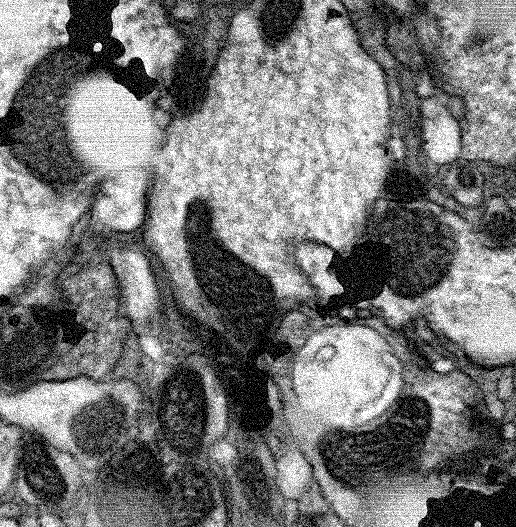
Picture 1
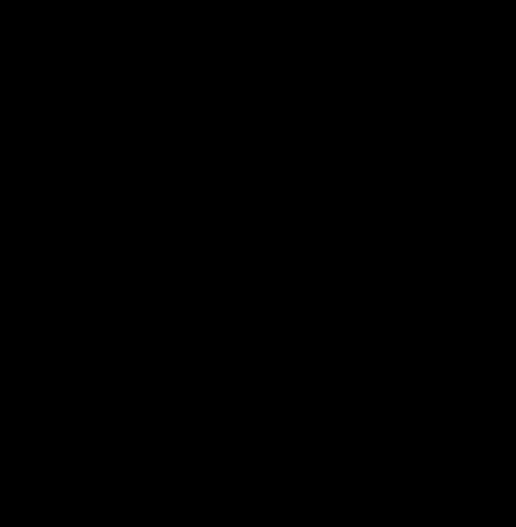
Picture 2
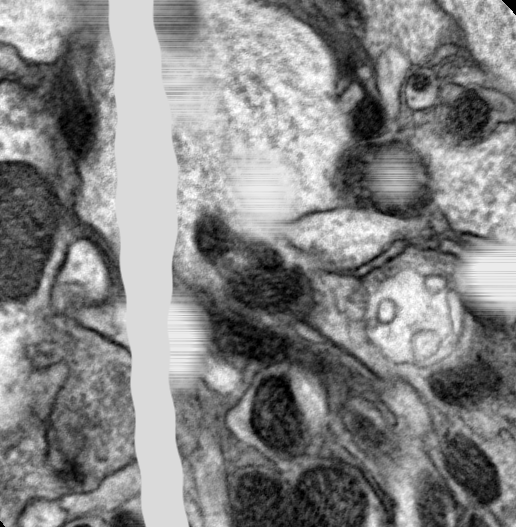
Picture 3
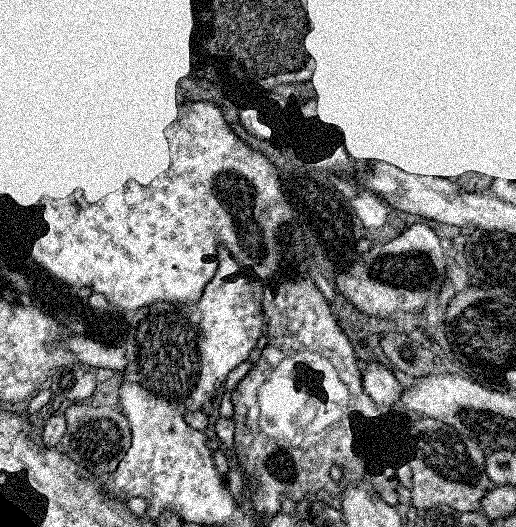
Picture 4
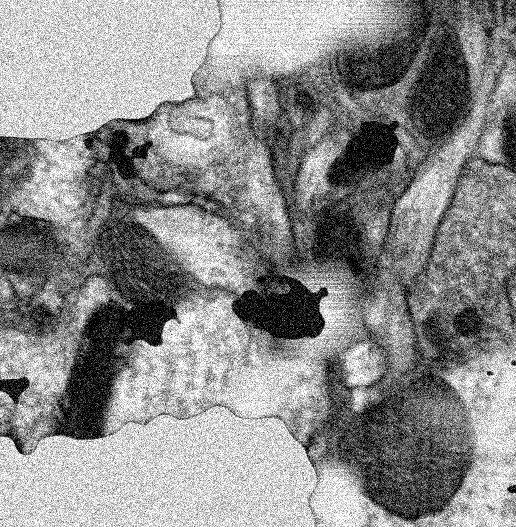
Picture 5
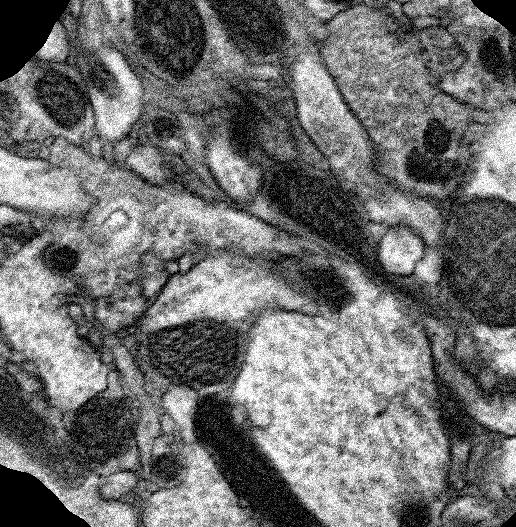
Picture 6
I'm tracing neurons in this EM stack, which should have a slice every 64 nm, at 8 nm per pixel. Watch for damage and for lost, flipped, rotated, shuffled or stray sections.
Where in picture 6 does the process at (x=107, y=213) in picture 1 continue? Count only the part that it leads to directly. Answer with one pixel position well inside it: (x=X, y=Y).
(x=401, y=250)

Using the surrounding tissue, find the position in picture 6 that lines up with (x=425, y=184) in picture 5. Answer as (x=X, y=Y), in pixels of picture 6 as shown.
(x=303, y=84)

